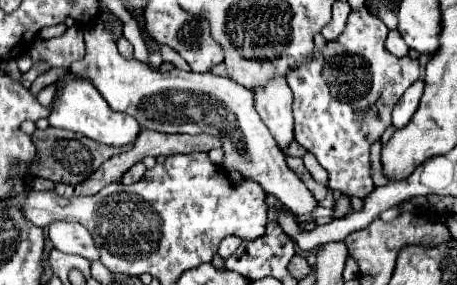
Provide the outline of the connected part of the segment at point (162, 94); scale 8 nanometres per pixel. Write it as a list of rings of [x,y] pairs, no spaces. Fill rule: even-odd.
[[[96,17],[84,31],[86,55],[70,65],[74,75],[86,77],[110,103],[114,111],[132,113],[132,117],[154,131],[160,133],[208,133],[222,141],[226,153],[226,163],[222,169],[238,171],[242,179],[256,181],[266,193],[274,195],[282,205],[286,205],[296,217],[312,215],[318,207],[314,195],[298,179],[298,175],[286,165],[286,155],[274,145],[270,131],[262,125],[262,119],[254,107],[254,95],[246,87],[230,81],[228,77],[218,77],[214,73],[194,73],[172,69],[160,73],[146,63],[124,59],[114,41],[114,33]],[[230,133],[232,133],[232,165],[230,165]]]

